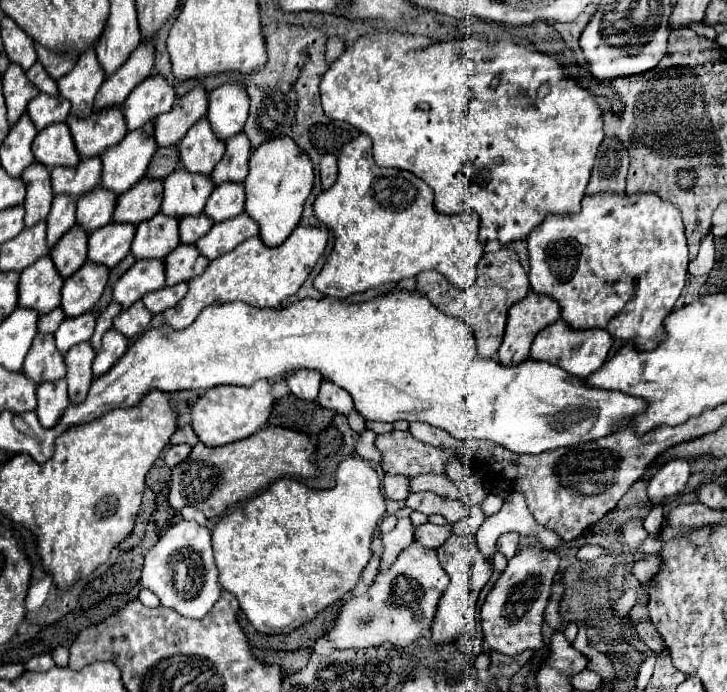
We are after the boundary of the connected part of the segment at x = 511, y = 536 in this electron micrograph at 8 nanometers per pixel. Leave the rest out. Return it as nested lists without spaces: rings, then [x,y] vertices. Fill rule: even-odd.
[[[506,532],[506,534],[502,534],[502,536],[498,538],[496,550],[502,552],[506,558],[512,558],[512,556],[518,552],[518,548],[520,548],[518,540],[520,540],[520,536],[518,536],[516,532]]]

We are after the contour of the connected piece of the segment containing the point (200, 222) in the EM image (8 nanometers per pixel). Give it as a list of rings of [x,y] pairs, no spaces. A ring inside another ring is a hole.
[[[200,214],[198,218],[182,218],[180,222],[180,242],[194,244],[200,236],[204,236],[214,222],[206,218],[206,214]]]

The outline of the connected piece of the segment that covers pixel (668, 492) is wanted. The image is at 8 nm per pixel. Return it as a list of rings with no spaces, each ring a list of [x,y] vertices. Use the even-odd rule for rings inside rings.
[[[670,460],[666,462],[648,482],[648,496],[652,502],[660,504],[666,498],[676,496],[690,476],[688,460]]]

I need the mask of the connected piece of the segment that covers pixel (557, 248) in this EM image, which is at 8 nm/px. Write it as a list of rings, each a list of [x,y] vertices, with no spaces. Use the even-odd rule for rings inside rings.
[[[626,192],[624,194],[586,194],[582,200],[582,210],[578,214],[572,214],[572,216],[550,214],[544,218],[544,222],[538,226],[538,230],[534,230],[534,234],[528,236],[528,254],[530,254],[532,290],[538,294],[554,296],[556,302],[560,304],[562,320],[566,320],[572,328],[606,328],[616,340],[632,342],[640,350],[652,350],[664,338],[662,322],[672,312],[674,302],[678,300],[678,296],[684,288],[684,282],[686,282],[686,274],[688,274],[688,244],[686,244],[686,236],[684,236],[684,224],[682,224],[680,210],[674,204],[662,200],[658,194],[652,194],[652,192],[650,194],[626,194]]]

